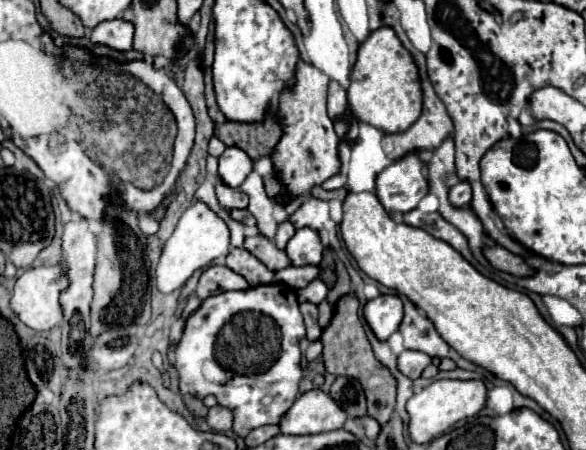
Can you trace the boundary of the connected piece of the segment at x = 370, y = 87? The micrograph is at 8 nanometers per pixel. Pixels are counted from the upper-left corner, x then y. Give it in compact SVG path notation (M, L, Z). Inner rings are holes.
M380 27L368 35L358 49L348 87L350 113L360 121L382 129L384 133L400 133L420 117L422 85L412 53L402 45L392 27Z

